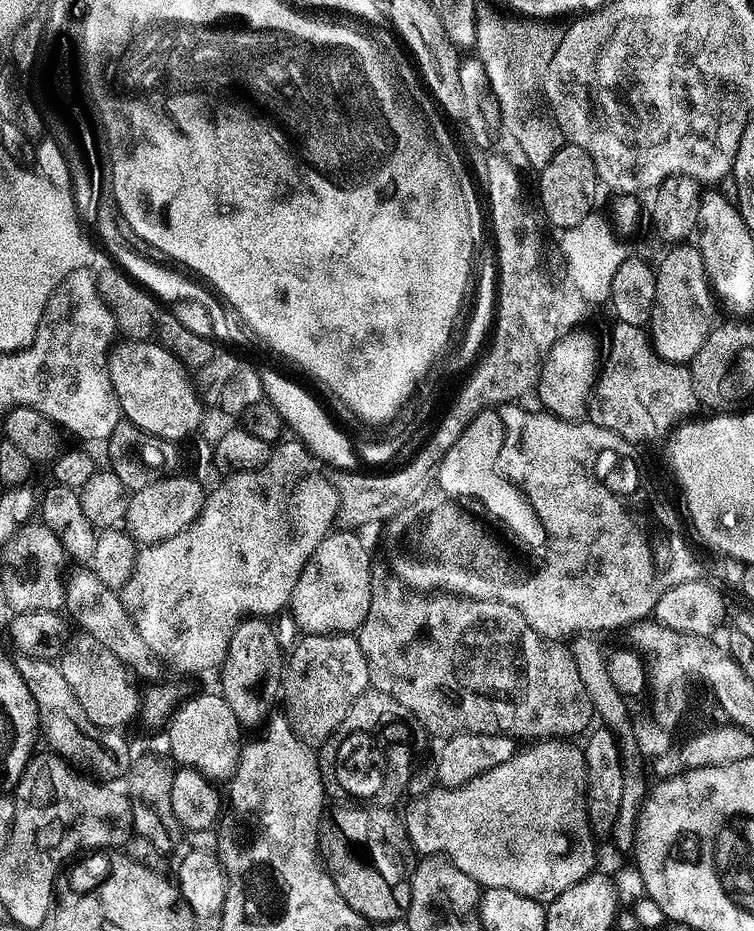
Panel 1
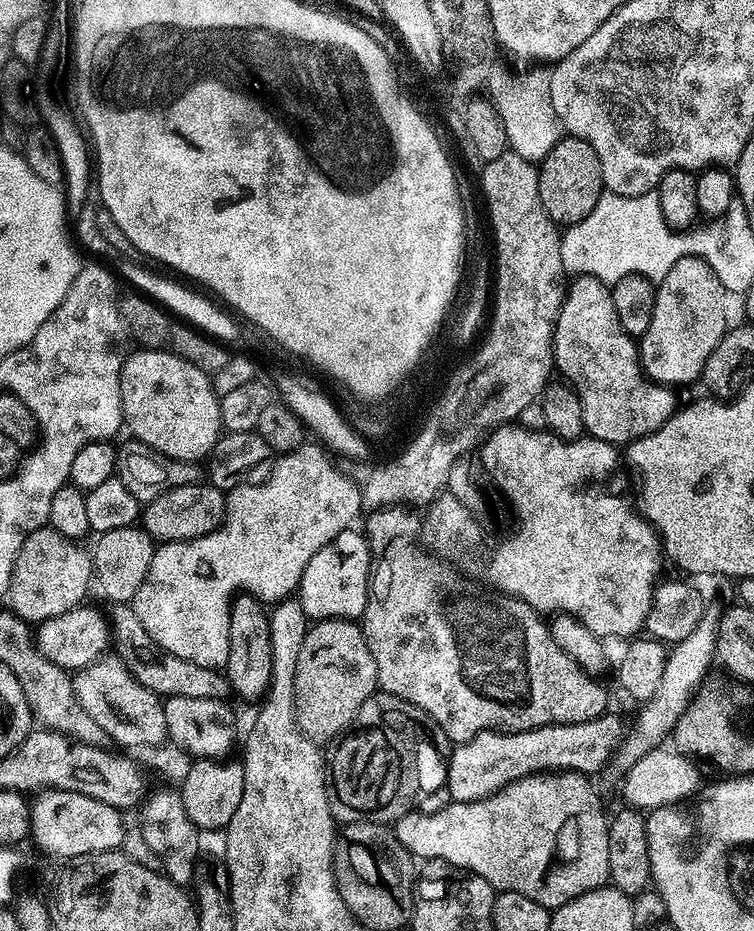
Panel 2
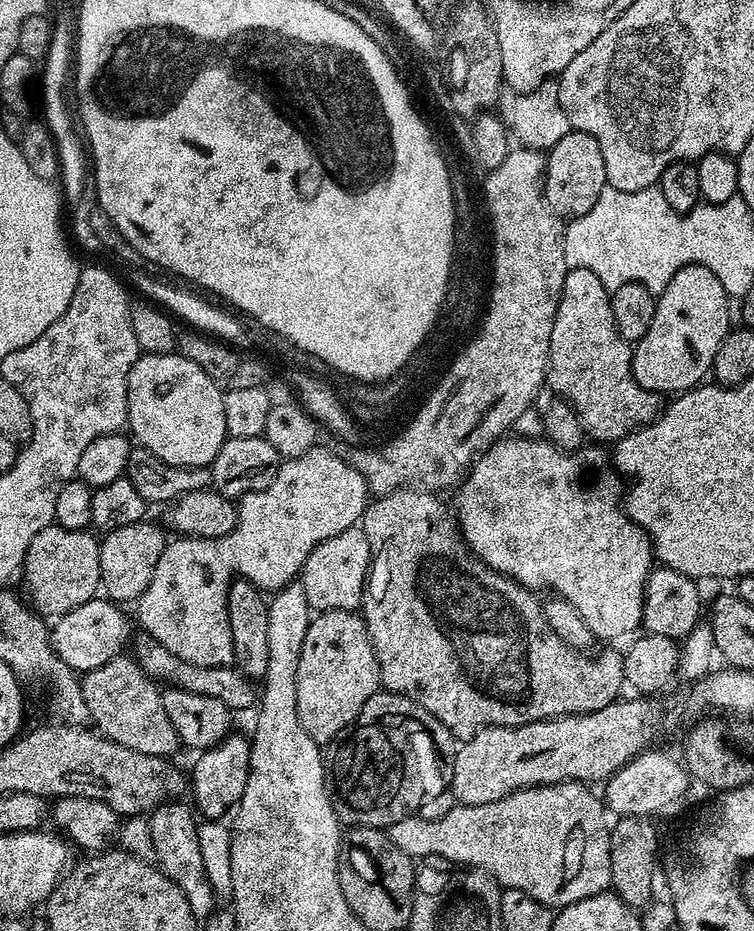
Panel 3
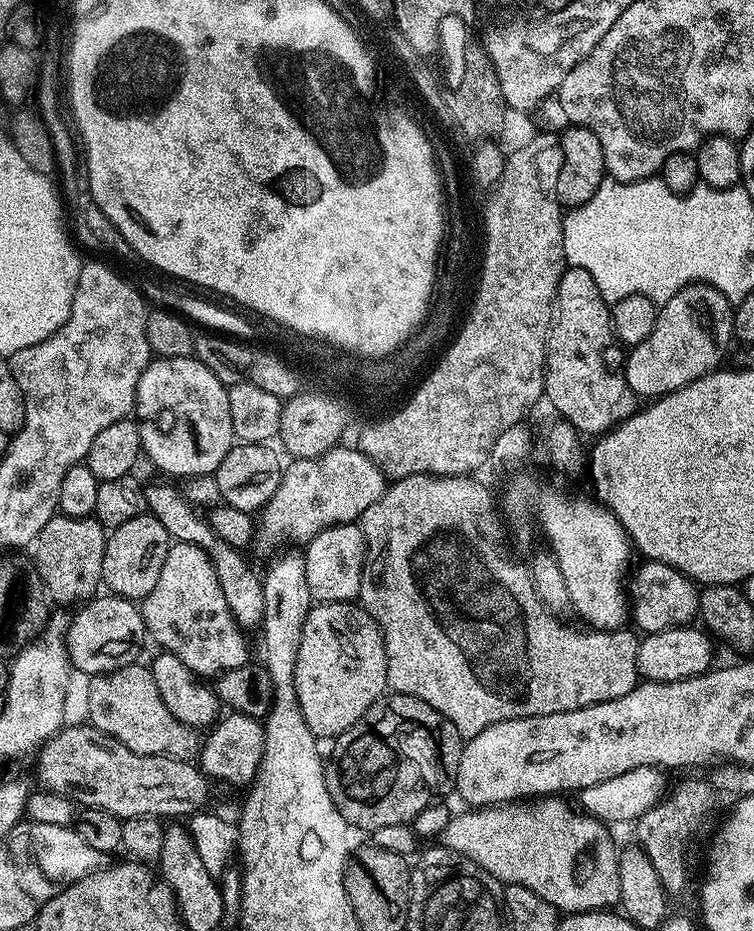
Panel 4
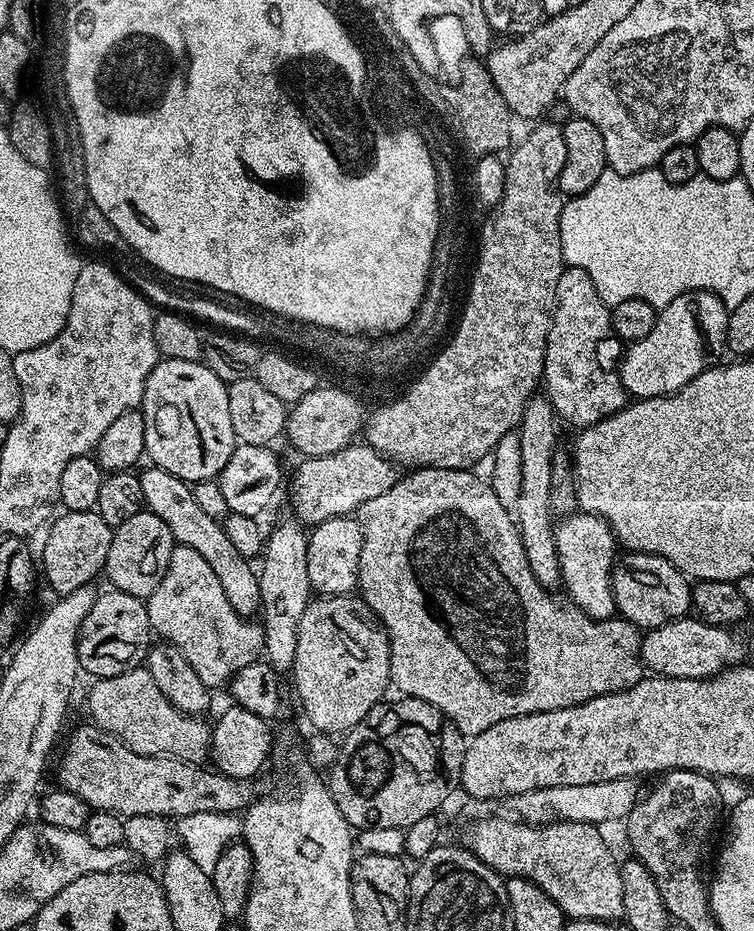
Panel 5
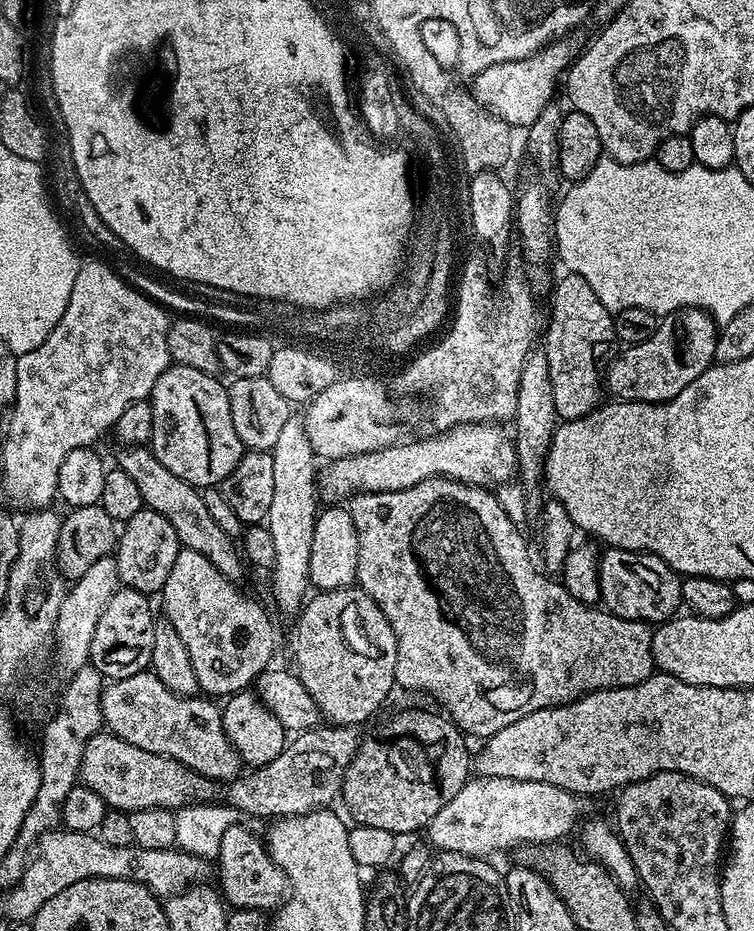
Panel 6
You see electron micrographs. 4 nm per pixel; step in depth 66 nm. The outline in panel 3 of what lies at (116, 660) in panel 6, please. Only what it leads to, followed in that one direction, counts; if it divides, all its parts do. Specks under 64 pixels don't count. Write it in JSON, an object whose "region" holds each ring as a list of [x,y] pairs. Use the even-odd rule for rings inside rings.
{"region":[[[93,598],[64,613],[50,628],[54,654],[58,654],[58,658],[77,674],[94,670],[121,655],[125,651],[124,639],[128,632],[124,629],[124,612],[120,608],[123,607],[119,603],[107,598]]]}

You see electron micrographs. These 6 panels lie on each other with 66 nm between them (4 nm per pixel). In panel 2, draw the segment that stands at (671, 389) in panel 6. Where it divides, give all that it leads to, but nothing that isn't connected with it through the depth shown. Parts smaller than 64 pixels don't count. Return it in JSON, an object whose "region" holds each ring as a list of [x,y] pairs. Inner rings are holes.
{"region":[[[683,256],[670,266],[666,278],[656,284],[650,330],[638,340],[640,366],[649,380],[677,386],[703,377],[706,358],[730,327],[724,299],[724,284],[701,256]]]}

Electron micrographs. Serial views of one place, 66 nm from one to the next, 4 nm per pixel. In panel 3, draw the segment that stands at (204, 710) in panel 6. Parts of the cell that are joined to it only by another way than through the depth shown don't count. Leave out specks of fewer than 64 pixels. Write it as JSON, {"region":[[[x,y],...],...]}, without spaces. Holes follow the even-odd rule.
{"region":[[[131,655],[115,656],[110,662],[83,673],[80,689],[91,723],[96,723],[95,727],[115,744],[121,744],[147,756],[165,758],[171,757],[171,752],[181,747],[170,718],[166,718],[166,710],[162,706],[162,692],[157,681],[145,674]]]}

